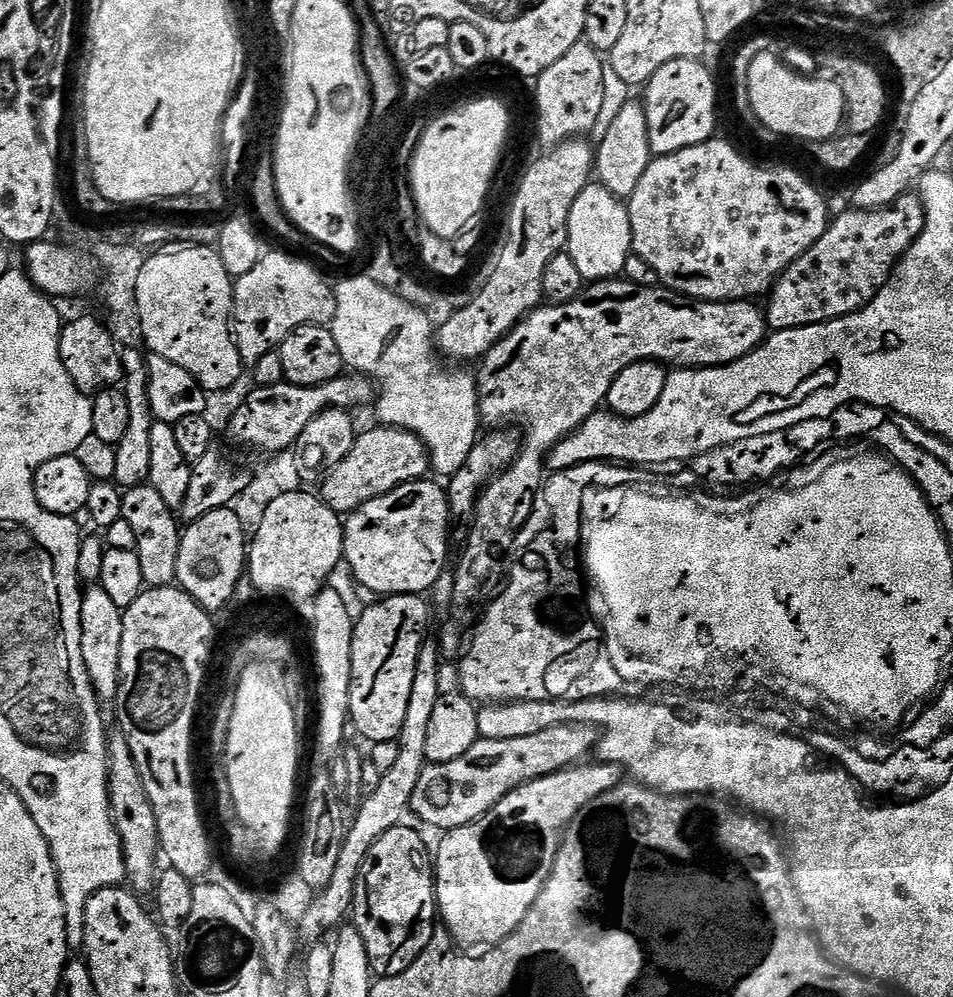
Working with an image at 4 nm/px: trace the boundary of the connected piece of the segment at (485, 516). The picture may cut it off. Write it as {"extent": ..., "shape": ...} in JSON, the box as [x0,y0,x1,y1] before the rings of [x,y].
{"extent":[438,278,770,657],"shape":[[[627,278],[597,280],[583,298],[565,304],[545,303],[536,308],[489,350],[482,358],[480,372],[476,376],[479,415],[487,423],[489,420],[492,426],[524,424],[522,432],[526,439],[520,455],[481,492],[480,501],[476,504],[476,517],[472,519],[466,537],[468,545],[460,556],[460,565],[452,580],[452,620],[445,622],[438,635],[440,650],[445,657],[461,655],[466,644],[466,632],[464,636],[464,628],[460,624],[471,618],[472,604],[478,603],[487,592],[495,593],[501,587],[506,572],[500,569],[500,563],[511,550],[512,543],[517,542],[524,523],[533,512],[532,503],[542,484],[540,475],[546,472],[548,453],[607,401],[614,378],[618,378],[626,366],[642,360],[655,360],[676,368],[713,368],[750,354],[764,343],[770,332],[765,309],[756,304],[759,303],[752,300],[696,300],[692,296],[683,296],[681,292],[673,292],[671,288],[636,284]]]}

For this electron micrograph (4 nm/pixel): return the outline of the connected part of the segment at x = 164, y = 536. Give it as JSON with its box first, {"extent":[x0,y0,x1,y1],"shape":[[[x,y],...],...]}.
{"extent":[120,482,182,588],"shape":[[[147,482],[127,489],[122,498],[120,519],[130,522],[130,527],[134,530],[134,538],[136,539],[135,552],[138,554],[138,562],[142,562],[142,578],[145,585],[148,588],[162,588],[175,585],[177,583],[176,571],[178,570],[182,528],[181,525],[176,525],[176,520],[178,521],[177,513],[170,506],[166,506],[166,502],[162,499],[162,494],[158,494],[158,490],[154,490],[154,486]]]}

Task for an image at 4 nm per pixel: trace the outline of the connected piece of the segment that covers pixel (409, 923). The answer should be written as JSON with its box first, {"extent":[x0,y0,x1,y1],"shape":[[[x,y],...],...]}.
{"extent":[351,826,436,977],"shape":[[[397,826],[386,830],[360,867],[356,879],[356,893],[352,899],[351,923],[366,942],[366,954],[373,977],[402,974],[419,956],[429,950],[432,932],[428,928],[416,928],[420,915],[433,907],[436,898],[434,860],[430,848],[412,828]]]}

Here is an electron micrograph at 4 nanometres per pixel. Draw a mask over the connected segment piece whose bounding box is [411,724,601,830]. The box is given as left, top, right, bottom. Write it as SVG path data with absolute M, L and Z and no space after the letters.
M559 724L538 734L509 740L478 739L465 756L454 758L454 762L425 763L412 795L411 811L432 828L451 830L466 826L479 816L485 816L502 797L526 782L579 765L595 753L600 733L594 724Z

